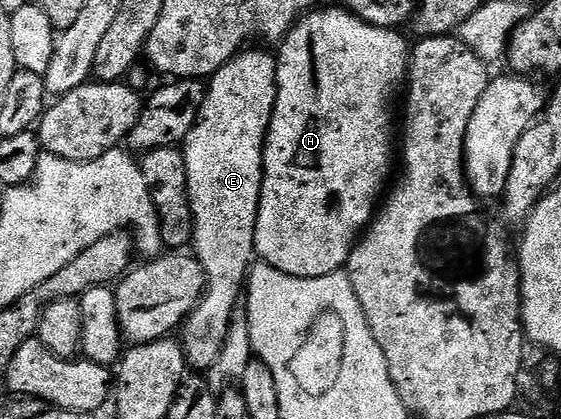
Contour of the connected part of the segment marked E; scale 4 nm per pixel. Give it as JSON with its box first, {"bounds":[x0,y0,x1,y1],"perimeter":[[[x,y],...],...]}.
{"bounds":[182,48,277,370],"perimeter":[[[251,48],[242,50],[207,81],[196,124],[182,145],[194,218],[191,247],[208,283],[198,306],[182,325],[184,353],[196,370],[214,366],[254,263],[254,234],[264,181],[264,140],[276,105],[277,57]]]}

